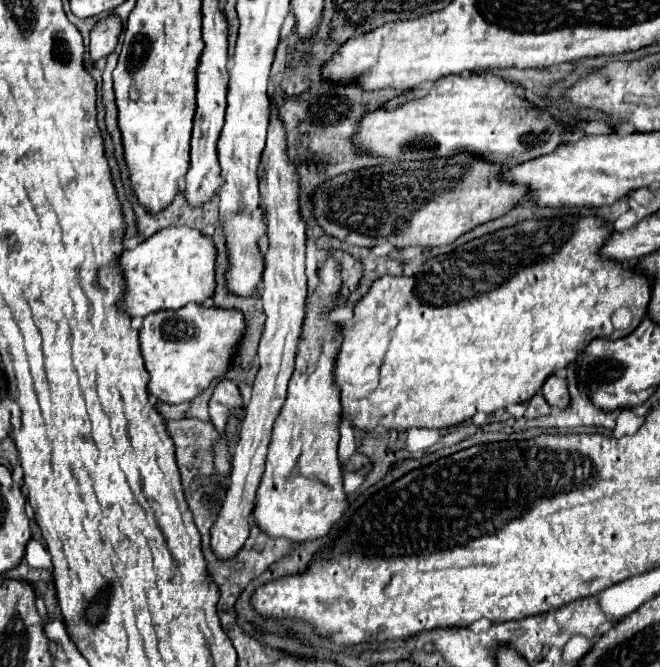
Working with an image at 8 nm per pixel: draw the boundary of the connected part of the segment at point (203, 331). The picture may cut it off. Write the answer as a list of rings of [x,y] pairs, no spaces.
[[[187,304],[179,310],[149,314],[139,330],[141,348],[145,348],[145,368],[149,372],[149,394],[165,404],[193,400],[213,378],[225,372],[241,334],[243,314],[239,310]]]

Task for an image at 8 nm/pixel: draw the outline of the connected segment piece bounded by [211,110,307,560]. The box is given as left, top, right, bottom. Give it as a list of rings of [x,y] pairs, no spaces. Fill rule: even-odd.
[[[271,112],[267,146],[259,166],[259,190],[261,204],[265,208],[267,222],[267,252],[263,272],[263,310],[267,314],[265,332],[259,342],[259,372],[253,382],[251,400],[245,408],[245,420],[241,424],[241,440],[233,452],[233,470],[229,476],[227,494],[223,498],[217,520],[211,528],[211,550],[219,560],[231,560],[243,548],[249,536],[249,516],[255,506],[255,492],[265,468],[267,446],[271,442],[271,428],[285,404],[287,384],[295,370],[297,346],[303,332],[305,304],[307,304],[307,274],[305,274],[305,222],[299,214],[299,178],[285,152],[285,130]]]

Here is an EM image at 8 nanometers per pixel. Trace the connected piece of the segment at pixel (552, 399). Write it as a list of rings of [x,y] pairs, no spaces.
[[[551,374],[543,388],[541,388],[541,394],[543,398],[551,404],[551,406],[557,406],[557,408],[565,408],[569,404],[569,392],[567,392],[567,384],[561,376],[557,374]]]

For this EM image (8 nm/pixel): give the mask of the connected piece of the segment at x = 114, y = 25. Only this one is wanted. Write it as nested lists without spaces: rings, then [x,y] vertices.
[[[117,16],[99,20],[91,30],[91,44],[89,44],[91,60],[107,58],[117,48],[119,34],[121,34],[121,20]]]

